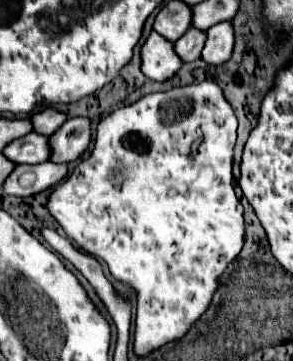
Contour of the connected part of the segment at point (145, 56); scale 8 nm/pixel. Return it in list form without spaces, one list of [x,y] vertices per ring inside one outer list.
[[[150,33],[150,37],[140,47],[142,53],[142,73],[144,77],[164,83],[176,75],[176,71],[182,67],[182,61],[178,55],[174,55],[174,45],[170,41],[160,39],[158,33]]]

